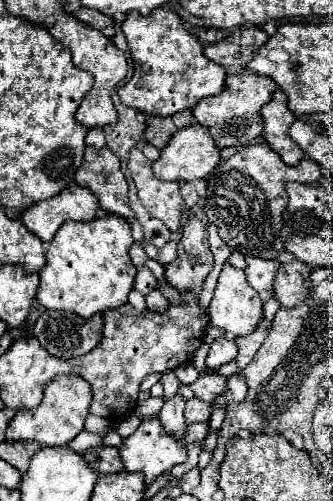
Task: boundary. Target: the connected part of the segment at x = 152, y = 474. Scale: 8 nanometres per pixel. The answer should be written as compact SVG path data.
M157 417L143 419L141 425L137 427L137 431L133 435L129 435L127 439L123 439L119 453L121 453L121 459L129 473L137 473L137 471L145 473L147 485L153 483L165 471L169 471L173 465L183 463L187 459L187 447L181 445L169 431L163 431L163 425L159 425Z

